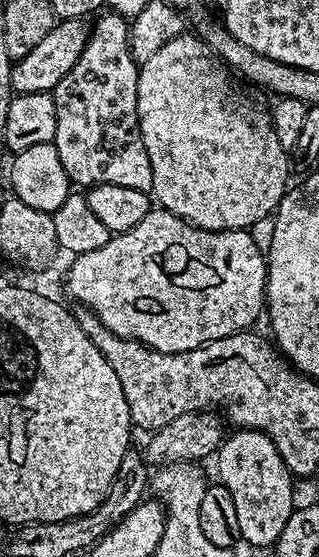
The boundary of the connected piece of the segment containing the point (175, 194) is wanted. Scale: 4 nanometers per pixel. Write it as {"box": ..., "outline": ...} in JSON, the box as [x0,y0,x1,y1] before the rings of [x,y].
{"box":[138,31,290,231],"outline":[[[188,31],[181,33],[179,37],[170,39],[170,43],[166,43],[166,47],[161,47],[151,59],[146,59],[146,63],[140,66],[140,74],[138,75],[138,123],[140,124],[142,143],[146,147],[146,155],[150,155],[151,196],[158,202],[159,208],[170,211],[176,217],[181,217],[182,220],[189,221],[200,229],[209,229],[210,231],[251,230],[252,225],[258,223],[258,219],[266,219],[275,214],[276,208],[280,206],[280,201],[284,198],[290,185],[290,180],[288,181],[290,157],[282,147],[282,143],[278,143],[278,135],[274,135],[269,110],[263,109],[254,98],[247,97],[228,78],[228,75],[230,76],[229,70],[222,67],[221,62],[213,56],[211,50],[197,36]]]}

